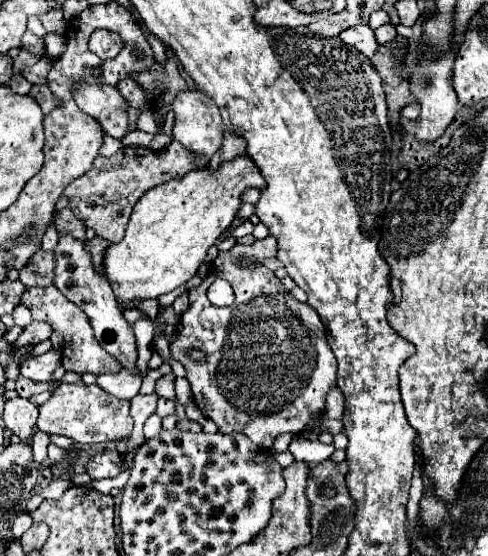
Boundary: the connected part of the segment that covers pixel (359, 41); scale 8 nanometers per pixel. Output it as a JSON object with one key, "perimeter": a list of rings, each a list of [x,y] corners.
{"perimeter":[[[358,25],[358,27],[350,27],[346,31],[342,31],[342,41],[346,45],[352,45],[356,47],[360,53],[364,53],[366,57],[372,57],[378,49],[380,49],[380,43],[376,41],[374,37],[374,31],[368,27],[368,25]]]}

